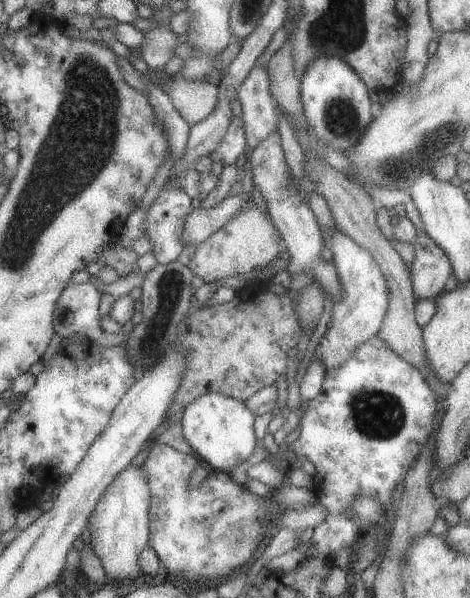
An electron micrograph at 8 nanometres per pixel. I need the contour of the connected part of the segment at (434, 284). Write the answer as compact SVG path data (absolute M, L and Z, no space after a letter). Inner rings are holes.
M423 231L415 233L411 244L414 257L407 269L415 300L435 297L451 276L449 259Z

